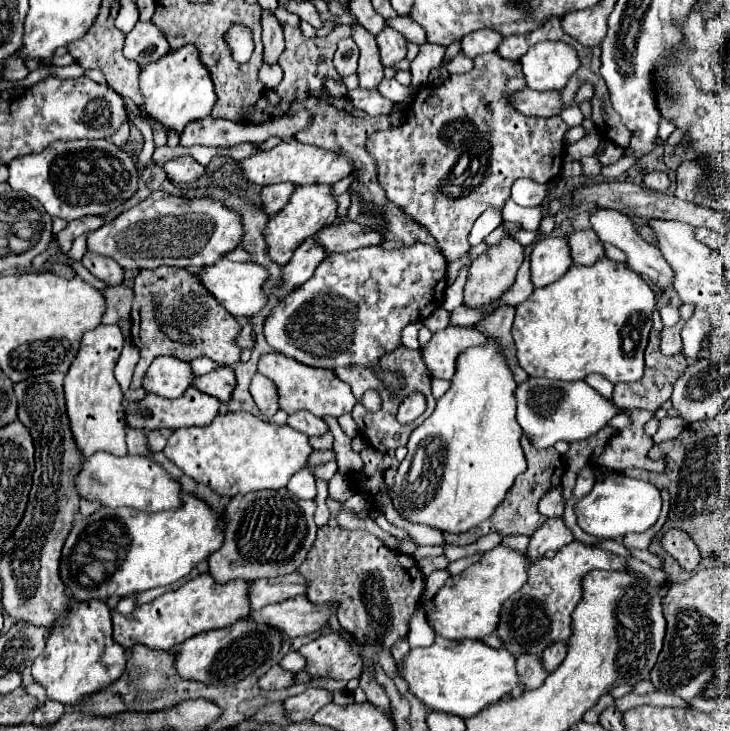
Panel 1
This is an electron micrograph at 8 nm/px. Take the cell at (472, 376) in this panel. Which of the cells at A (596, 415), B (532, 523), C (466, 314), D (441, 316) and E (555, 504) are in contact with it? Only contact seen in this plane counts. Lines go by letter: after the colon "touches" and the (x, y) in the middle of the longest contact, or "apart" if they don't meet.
A: touches (515, 410)
B: touches (510, 486)
C: apart
D: apart
E: apart

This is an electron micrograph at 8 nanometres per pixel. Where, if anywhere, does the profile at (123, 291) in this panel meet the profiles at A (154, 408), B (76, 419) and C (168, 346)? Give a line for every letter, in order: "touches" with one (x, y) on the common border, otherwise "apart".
A: apart
B: touches (108, 324)
C: touches (132, 302)

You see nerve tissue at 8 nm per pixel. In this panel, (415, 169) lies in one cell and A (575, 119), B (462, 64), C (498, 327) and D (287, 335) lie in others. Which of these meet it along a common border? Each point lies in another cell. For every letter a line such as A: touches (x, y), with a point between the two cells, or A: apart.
A: touches (563, 121)
B: touches (467, 71)
C: apart
D: touches (442, 254)

